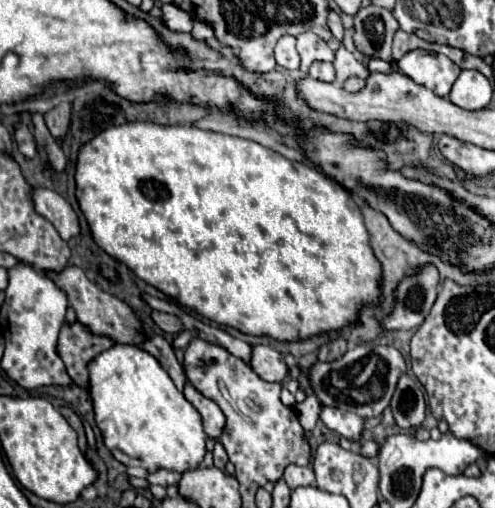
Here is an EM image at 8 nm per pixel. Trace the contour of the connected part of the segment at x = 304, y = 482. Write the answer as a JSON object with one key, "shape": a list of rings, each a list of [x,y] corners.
{"shape":[[[289,465],[289,467],[285,469],[283,479],[287,481],[287,485],[289,485],[291,489],[315,485],[315,473],[313,473],[313,469],[311,469],[311,467],[301,467],[301,465]]]}

